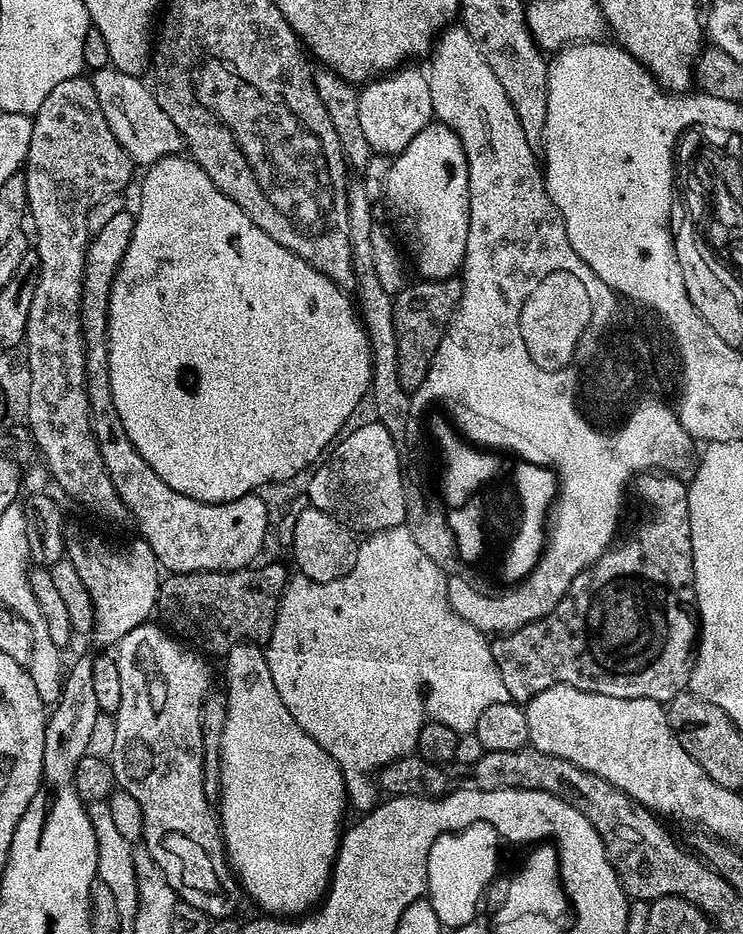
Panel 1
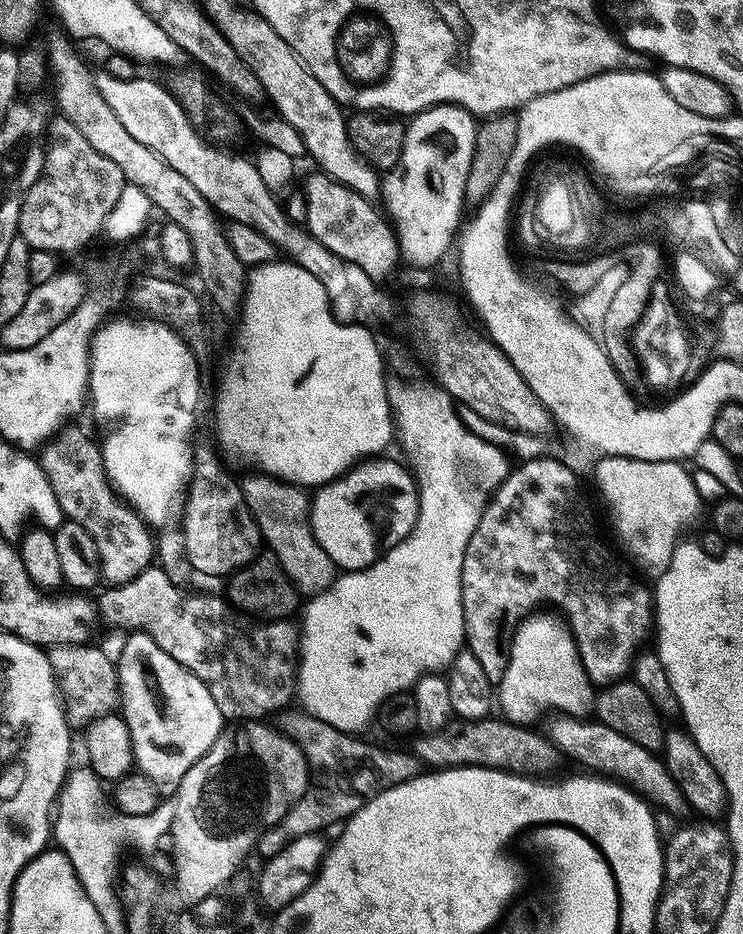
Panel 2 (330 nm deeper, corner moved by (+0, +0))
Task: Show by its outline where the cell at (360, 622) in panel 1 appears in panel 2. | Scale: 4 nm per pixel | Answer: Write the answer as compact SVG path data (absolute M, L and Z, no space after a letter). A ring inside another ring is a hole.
M444 472L444 476L428 476L428 480L424 480L424 488L428 488L428 492L440 492L440 496L444 496L444 500L448 500L448 512L444 512L444 508L424 508L424 516L418 514L418 518L414 522L414 530L410 530L410 534L406 534L406 538L402 538L402 542L394 545L379 560L375 560L370 567L357 572L344 572L337 575L336 581L325 592L315 593L309 599L312 601L304 608L304 621L298 624L295 695L298 700L300 698L299 707L322 722L330 722L330 726L334 726L343 732L363 733L363 728L371 720L373 723L377 719L381 706L391 696L407 693L423 676L427 676L429 673L436 674L447 669L448 665L452 663L452 659L462 651L466 644L464 639L462 586L460 583L462 582L462 558L466 554L470 534L474 534L475 530L472 527L472 512L468 512L468 504L464 504L464 496L460 496L460 488L456 488L456 484L452 484L452 476L448 476L448 472Z

